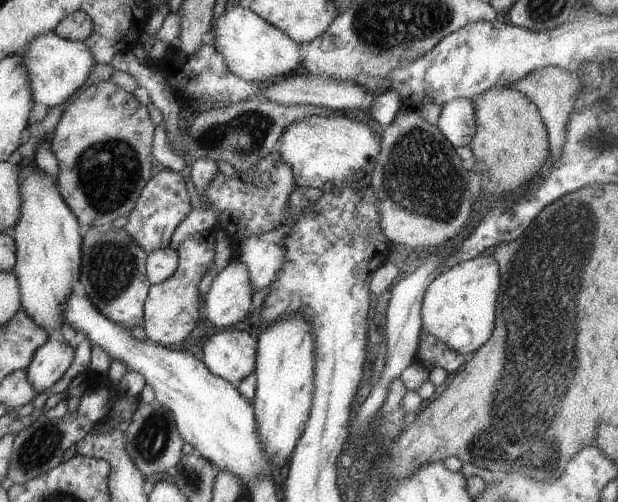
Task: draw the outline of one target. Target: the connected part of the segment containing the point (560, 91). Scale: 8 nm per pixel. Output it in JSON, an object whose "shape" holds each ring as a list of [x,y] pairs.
{"shape":[[[548,66],[530,72],[527,76],[517,80],[512,88],[522,92],[538,109],[546,126],[549,143],[549,159],[558,160],[564,146],[566,126],[569,116],[576,106],[575,95],[579,92],[580,80],[576,72],[572,73],[565,69]]]}

